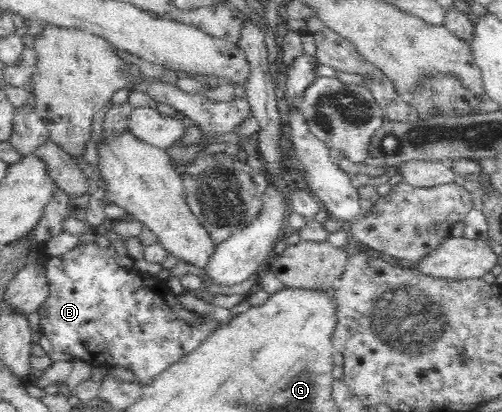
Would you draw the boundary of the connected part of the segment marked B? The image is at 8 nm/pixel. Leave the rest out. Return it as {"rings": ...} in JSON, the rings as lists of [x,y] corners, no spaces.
{"rings":[[[92,243],[78,245],[66,254],[49,259],[46,266],[46,275],[50,284],[50,295],[43,306],[38,309],[40,315],[40,330],[50,339],[53,351],[66,352],[75,359],[85,361],[92,366],[107,368],[119,366],[119,368],[129,368],[135,374],[136,382],[144,387],[151,384],[154,378],[157,378],[159,374],[167,370],[172,364],[175,364],[182,356],[191,354],[198,346],[201,346],[203,341],[206,341],[213,333],[216,333],[224,324],[219,322],[219,320],[215,320],[209,312],[193,312],[193,310],[187,310],[179,302],[177,294],[171,291],[171,288],[167,285],[167,281],[159,279],[156,275],[134,269],[133,267],[123,268],[117,264],[115,258],[116,256],[111,256],[107,252],[107,248],[101,248],[101,246]]]}

